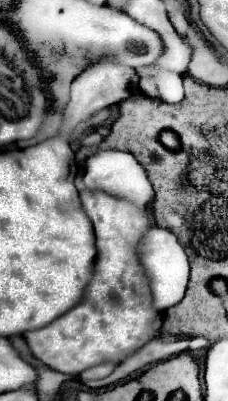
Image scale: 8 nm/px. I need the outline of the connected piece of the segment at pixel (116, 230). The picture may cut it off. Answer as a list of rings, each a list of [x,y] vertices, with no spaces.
[[[84,190],[80,200],[96,236],[96,262],[84,296],[56,322],[24,334],[34,358],[62,374],[80,374],[100,362],[122,362],[152,338],[152,322],[160,316],[152,306],[148,278],[136,256],[136,244],[152,224],[152,216],[104,192]]]

